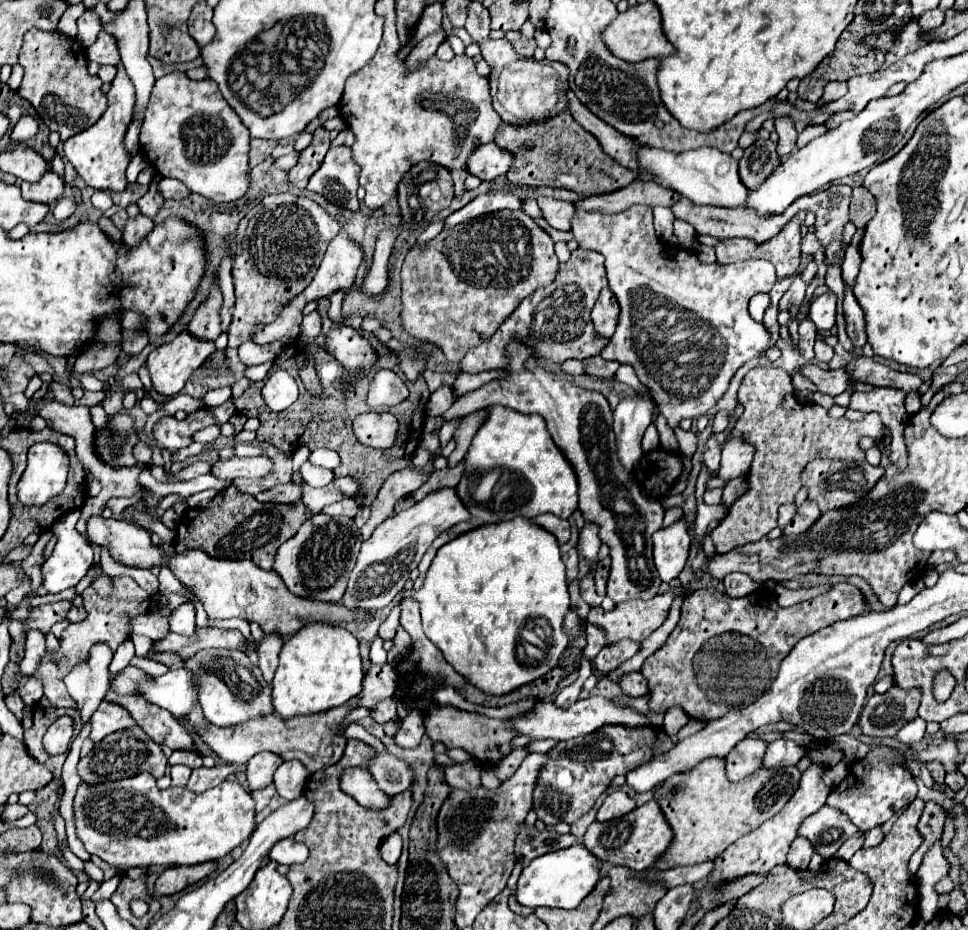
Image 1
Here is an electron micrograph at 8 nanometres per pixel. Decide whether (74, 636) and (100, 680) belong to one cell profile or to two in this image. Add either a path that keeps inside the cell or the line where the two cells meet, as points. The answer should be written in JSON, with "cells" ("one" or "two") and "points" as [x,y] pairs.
{"cells":"two","points":[[66,677],[68,673],[72,672],[74,667],[81,665],[85,661],[90,649],[96,643],[104,642],[108,644],[113,649],[113,652]]}

